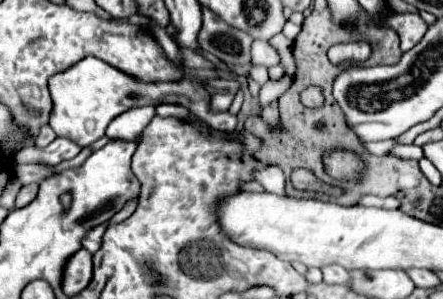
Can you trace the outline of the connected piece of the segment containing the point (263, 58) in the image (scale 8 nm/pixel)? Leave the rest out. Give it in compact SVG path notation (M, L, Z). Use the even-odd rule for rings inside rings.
M254 42L252 44L252 66L272 66L276 64L276 52L272 52L272 48L268 48L268 42Z

